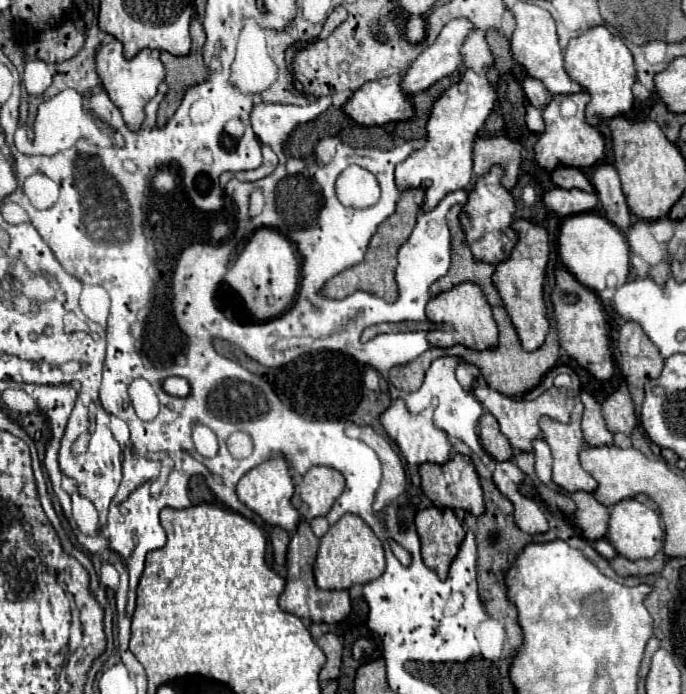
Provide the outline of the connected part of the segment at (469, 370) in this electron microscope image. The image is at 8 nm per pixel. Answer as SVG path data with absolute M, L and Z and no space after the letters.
M465 364L465 366L459 366L457 368L457 380L461 382L461 386L469 386L475 378L479 376L479 370L475 368L475 366L471 366L471 364Z

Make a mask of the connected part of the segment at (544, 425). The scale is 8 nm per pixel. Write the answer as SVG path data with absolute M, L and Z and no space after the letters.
M575 396L571 424L561 424L551 418L541 418L541 436L553 452L553 482L567 492L577 492L577 490L595 492L597 490L595 478L589 472L585 472L579 462L579 452L585 448L585 438L583 438L583 430L581 430L581 416L583 416L583 402L579 400L578 396Z

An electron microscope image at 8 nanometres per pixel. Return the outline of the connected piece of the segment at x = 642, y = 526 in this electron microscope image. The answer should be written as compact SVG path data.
M623 500L611 506L609 510L611 510L611 520L607 530L607 540L613 544L619 556L637 560L637 558L653 558L659 552L663 544L663 528L661 528L659 516L651 508L647 508L637 500Z

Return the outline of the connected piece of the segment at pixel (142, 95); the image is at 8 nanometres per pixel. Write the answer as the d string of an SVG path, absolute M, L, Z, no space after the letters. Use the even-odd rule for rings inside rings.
M111 40L99 48L95 62L97 62L97 74L101 78L101 84L103 84L105 92L109 94L111 102L121 110L127 128L139 130L139 126L145 118L143 108L157 94L157 88L165 78L165 68L159 60L159 52L157 50L155 52L153 50L141 50L141 54L137 54L135 58L125 60L121 54L121 42Z

